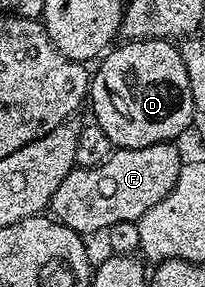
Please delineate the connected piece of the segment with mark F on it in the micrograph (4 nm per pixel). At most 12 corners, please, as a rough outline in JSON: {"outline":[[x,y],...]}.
{"outline":[[174,142],[71,168],[49,213],[83,236],[172,192]]}

